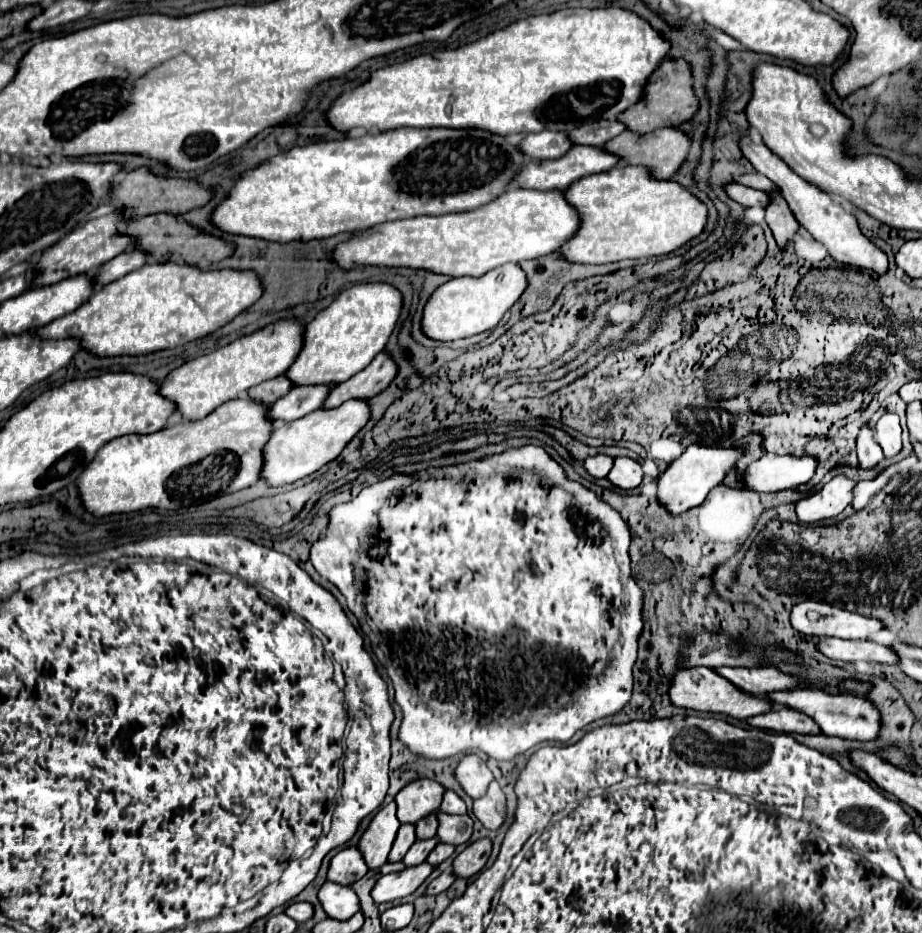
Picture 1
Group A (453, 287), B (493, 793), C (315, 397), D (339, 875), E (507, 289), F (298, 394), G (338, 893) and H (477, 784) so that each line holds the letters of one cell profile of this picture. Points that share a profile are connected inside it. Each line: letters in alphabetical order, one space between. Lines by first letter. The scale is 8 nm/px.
A E
B
C F
D
G
H

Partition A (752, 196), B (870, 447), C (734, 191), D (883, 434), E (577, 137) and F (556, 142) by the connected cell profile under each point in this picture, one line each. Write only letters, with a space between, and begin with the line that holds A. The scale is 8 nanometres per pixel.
A C
B
D
E
F

